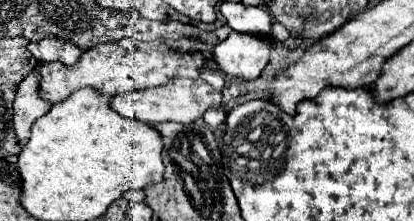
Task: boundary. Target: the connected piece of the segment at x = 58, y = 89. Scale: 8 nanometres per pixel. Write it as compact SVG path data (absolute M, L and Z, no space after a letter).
M165 37L151 43L139 43L135 39L121 39L121 41L101 45L101 47L91 47L71 67L53 61L53 63L37 63L35 71L41 75L41 81L39 81L41 99L49 103L59 103L61 99L67 99L75 89L81 89L81 87L93 87L101 91L105 97L113 97L113 95L121 95L133 89L147 89L147 87L163 85L175 75L197 79L199 77L197 71L203 65L221 73L215 61L211 59L211 51L213 51L213 45L207 45L195 39L179 39L177 47L171 39L165 39Z

